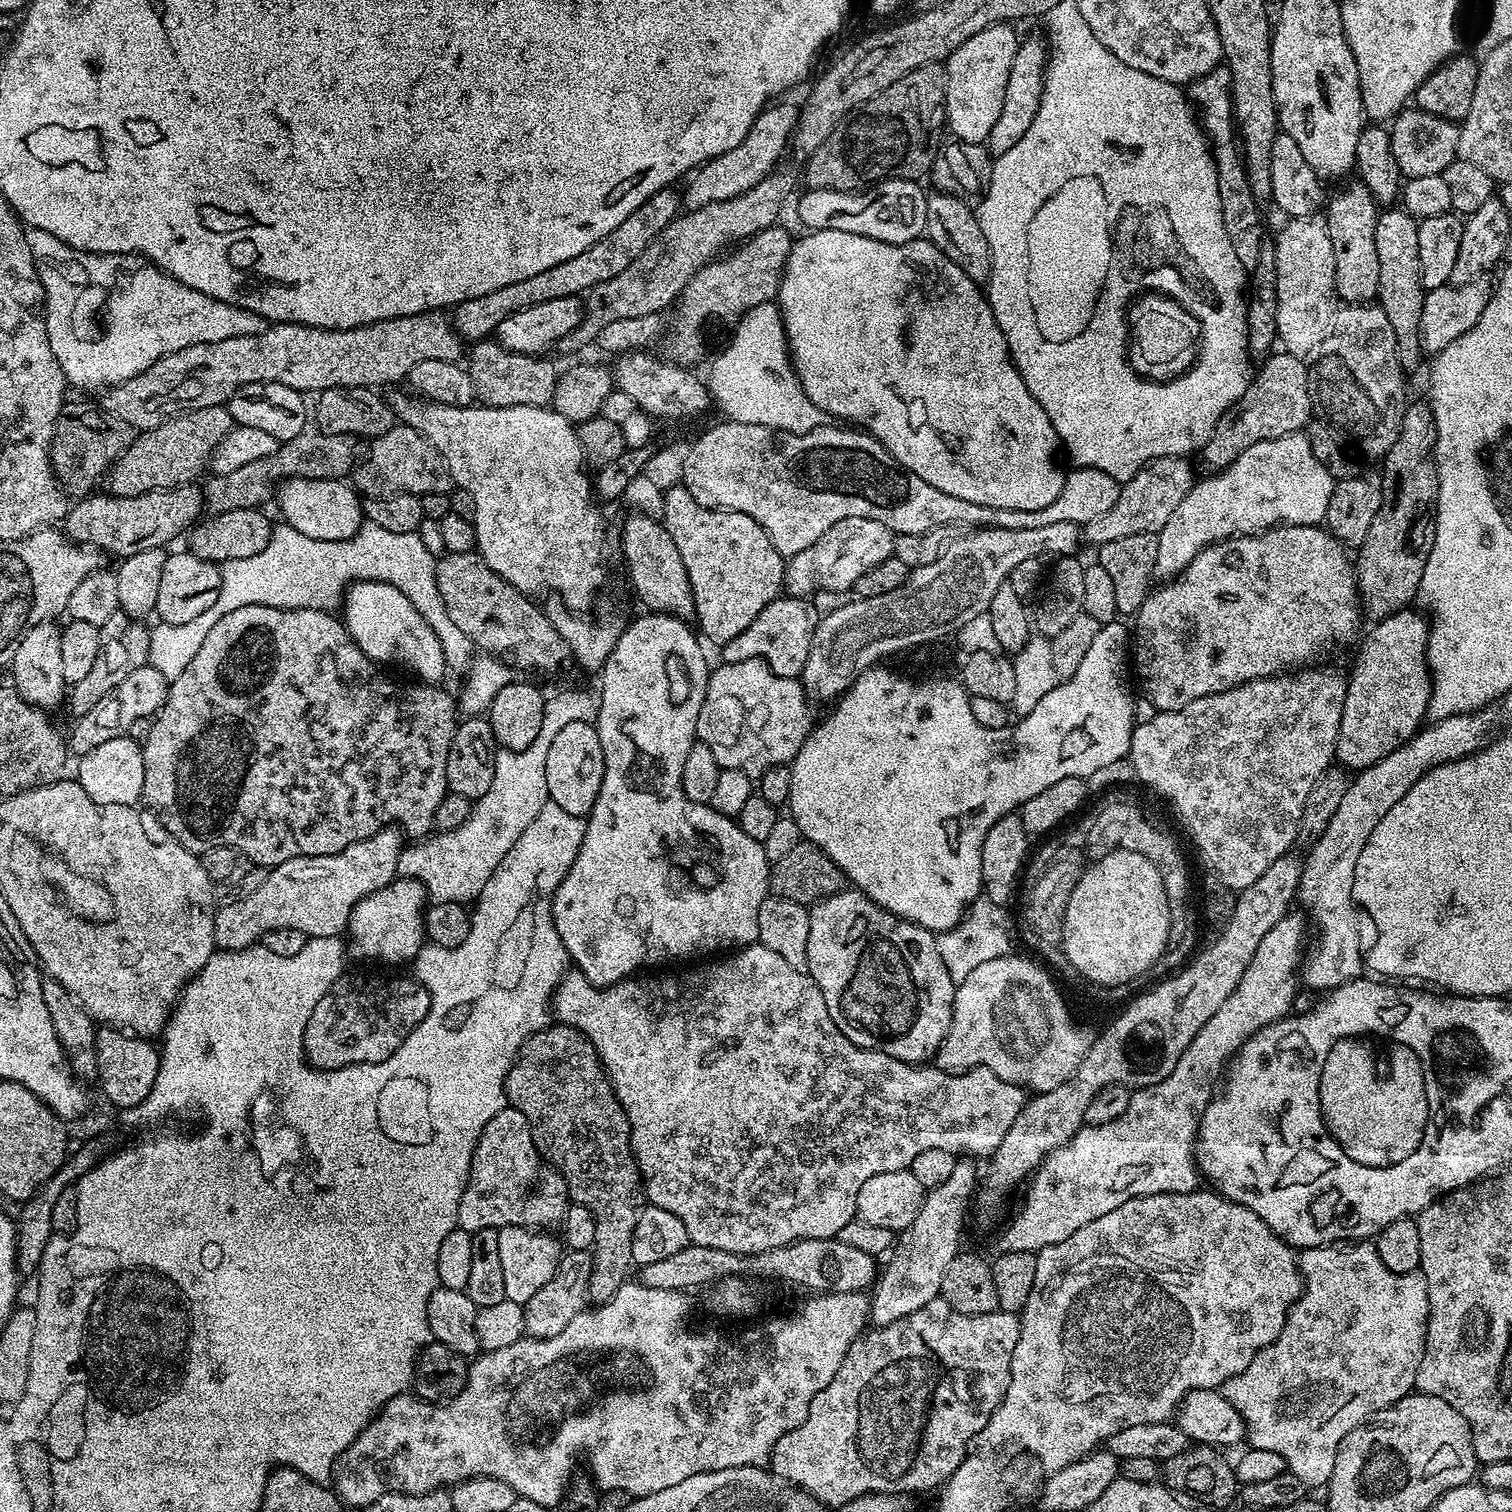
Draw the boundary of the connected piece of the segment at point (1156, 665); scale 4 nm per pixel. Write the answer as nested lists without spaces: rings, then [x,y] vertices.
[[[1277,524],[1254,536],[1237,536],[1231,540],[1222,540],[1203,548],[1177,576],[1171,577],[1161,586],[1153,587],[1148,593],[1146,602],[1142,602],[1139,612],[1134,617],[1136,623],[1136,672],[1140,675],[1140,684],[1144,687],[1143,695],[1154,702],[1157,712],[1173,712],[1182,710],[1182,706],[1190,706],[1198,698],[1213,696],[1231,688],[1237,688],[1248,680],[1261,680],[1267,676],[1278,676],[1289,670],[1298,670],[1303,666],[1312,666],[1323,658],[1327,652],[1332,652],[1336,644],[1357,643],[1360,632],[1360,590],[1356,587],[1356,570],[1349,549],[1341,544],[1327,527],[1315,524]]]

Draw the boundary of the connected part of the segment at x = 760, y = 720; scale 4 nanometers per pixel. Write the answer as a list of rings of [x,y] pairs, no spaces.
[[[765,660],[721,663],[719,667],[713,667],[708,678],[706,698],[696,723],[697,741],[710,746],[710,754],[714,754],[714,762],[718,762],[721,770],[742,770],[746,775],[758,778],[770,766],[791,765],[814,727],[813,705],[804,693],[803,683],[791,676],[774,674]]]

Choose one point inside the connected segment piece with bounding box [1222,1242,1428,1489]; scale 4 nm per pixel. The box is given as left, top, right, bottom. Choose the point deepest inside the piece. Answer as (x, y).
(1351, 1345)

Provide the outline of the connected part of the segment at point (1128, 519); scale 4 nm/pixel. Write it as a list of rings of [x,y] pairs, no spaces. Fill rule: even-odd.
[[[1167,456],[1151,461],[1141,468],[1134,478],[1123,481],[1120,497],[1102,518],[1094,518],[1094,522],[1083,525],[1082,536],[1093,546],[1110,542],[1114,538],[1126,538],[1126,534],[1146,534],[1154,532],[1159,534],[1162,526],[1170,519],[1170,514],[1186,498],[1186,494],[1193,486],[1192,464],[1188,456]]]

